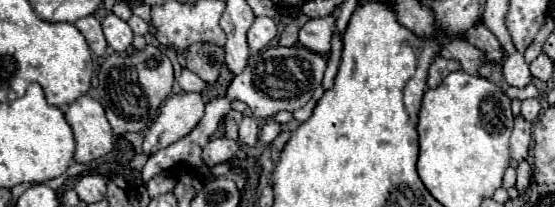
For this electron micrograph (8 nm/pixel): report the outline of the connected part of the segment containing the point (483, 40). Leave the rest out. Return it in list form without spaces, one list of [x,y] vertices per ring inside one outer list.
[[[478,20],[478,22],[464,34],[464,38],[466,38],[470,44],[474,44],[476,48],[480,48],[482,52],[486,52],[488,60],[492,60],[492,62],[496,62],[496,64],[502,62],[502,46],[500,46],[498,38],[482,24],[482,20]]]

